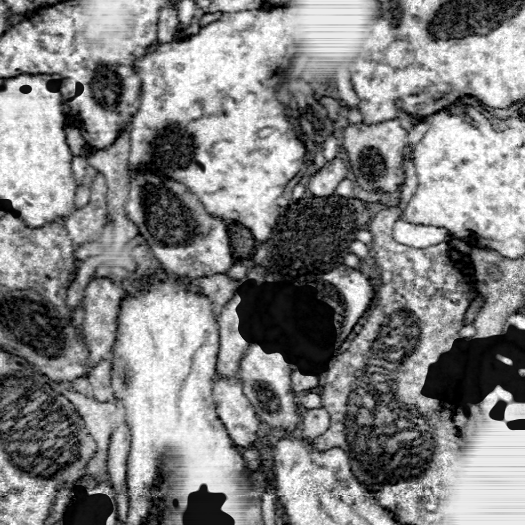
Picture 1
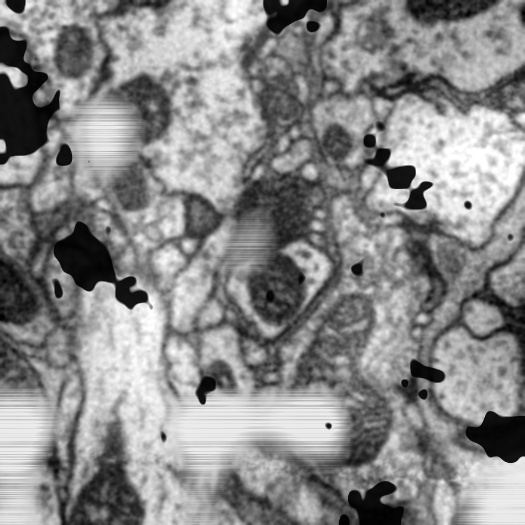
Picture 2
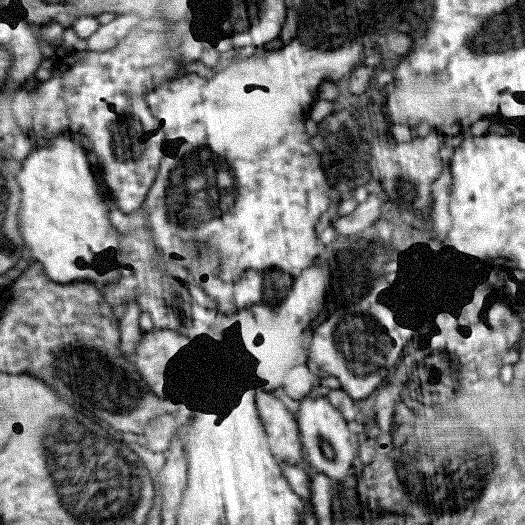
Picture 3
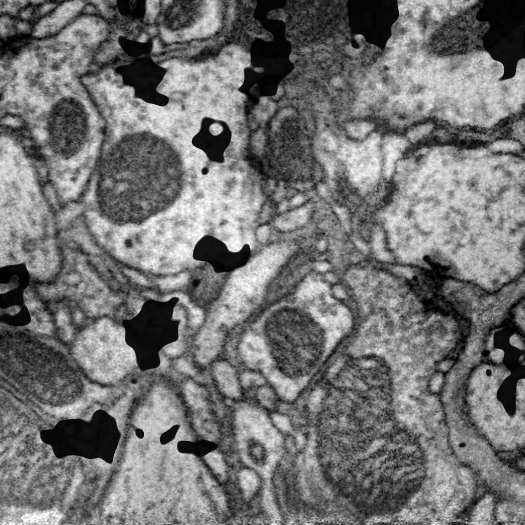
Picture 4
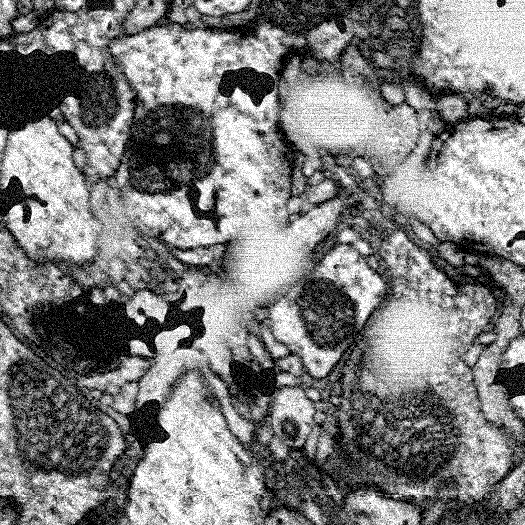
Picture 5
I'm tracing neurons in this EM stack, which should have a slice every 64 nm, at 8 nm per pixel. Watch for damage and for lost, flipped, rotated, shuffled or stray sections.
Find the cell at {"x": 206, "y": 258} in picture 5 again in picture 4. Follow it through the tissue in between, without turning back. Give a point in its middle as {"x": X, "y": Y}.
{"x": 138, "y": 278}

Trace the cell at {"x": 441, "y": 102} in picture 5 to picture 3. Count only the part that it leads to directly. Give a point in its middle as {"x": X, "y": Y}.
{"x": 480, "y": 128}

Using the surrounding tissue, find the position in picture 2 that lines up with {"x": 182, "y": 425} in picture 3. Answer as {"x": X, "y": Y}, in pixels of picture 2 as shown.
{"x": 89, "y": 347}

